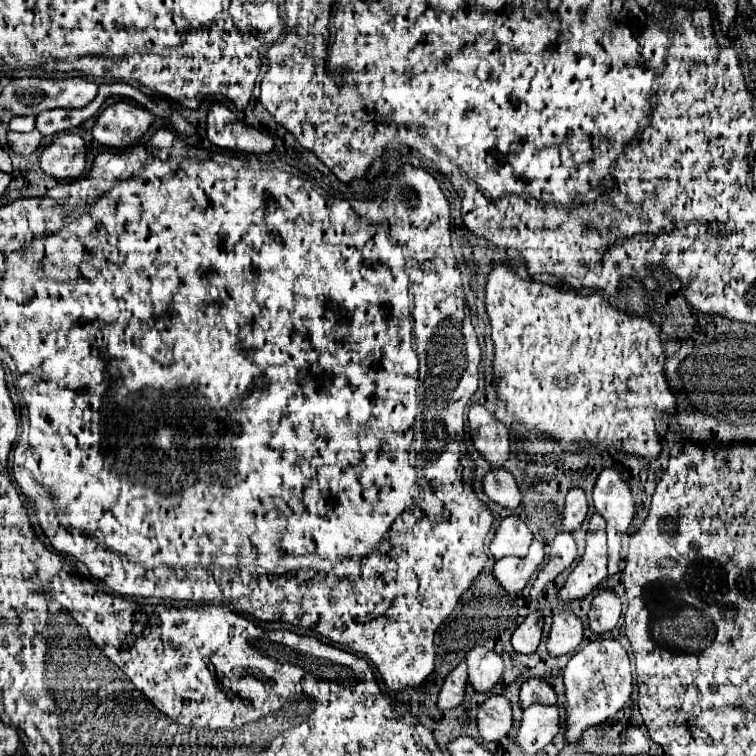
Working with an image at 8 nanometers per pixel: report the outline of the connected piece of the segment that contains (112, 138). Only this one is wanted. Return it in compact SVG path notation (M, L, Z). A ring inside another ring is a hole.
M116 103L106 107L94 125L94 139L100 145L126 149L136 139L140 139L150 125L154 123L154 115L142 107L132 103Z

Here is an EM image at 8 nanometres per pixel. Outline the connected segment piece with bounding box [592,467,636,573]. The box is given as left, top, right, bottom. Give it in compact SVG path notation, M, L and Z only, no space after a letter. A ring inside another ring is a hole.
M616 467L604 469L594 485L594 507L606 519L608 527L608 573L618 573L620 539L628 531L636 509L634 495L624 473Z

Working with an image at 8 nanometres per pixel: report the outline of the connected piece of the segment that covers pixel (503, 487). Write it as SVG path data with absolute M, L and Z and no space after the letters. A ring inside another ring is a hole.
M504 467L492 469L484 477L484 493L490 497L490 501L496 501L498 505L514 511L520 505L520 489L510 471Z

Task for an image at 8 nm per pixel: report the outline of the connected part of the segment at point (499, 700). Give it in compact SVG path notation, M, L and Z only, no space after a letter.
M504 695L488 697L478 709L478 727L484 741L498 741L512 731L512 703Z

